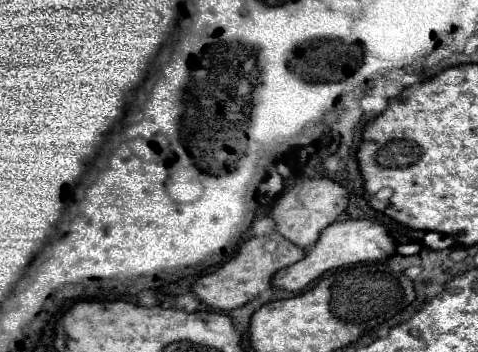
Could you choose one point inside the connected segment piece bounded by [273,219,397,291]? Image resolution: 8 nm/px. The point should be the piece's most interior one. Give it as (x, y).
(348, 242)

